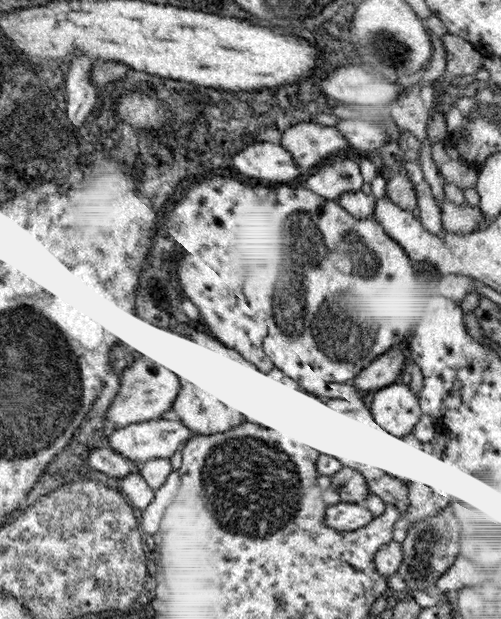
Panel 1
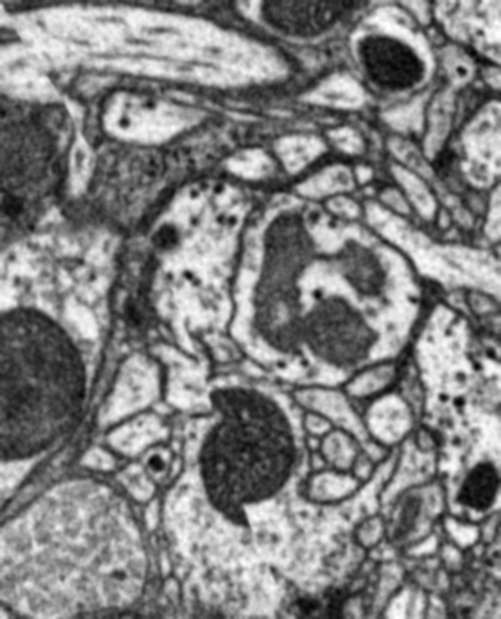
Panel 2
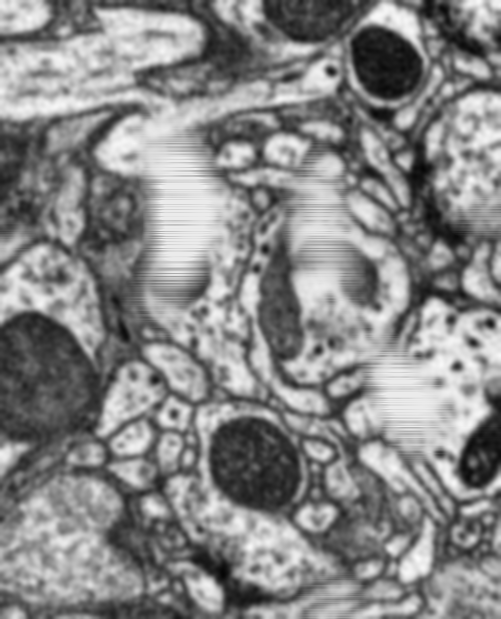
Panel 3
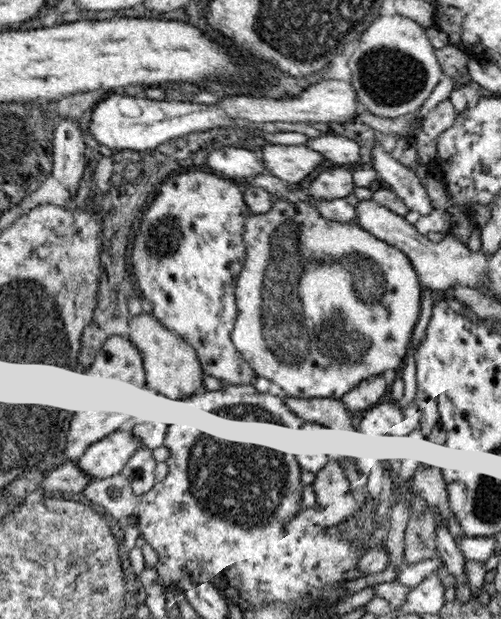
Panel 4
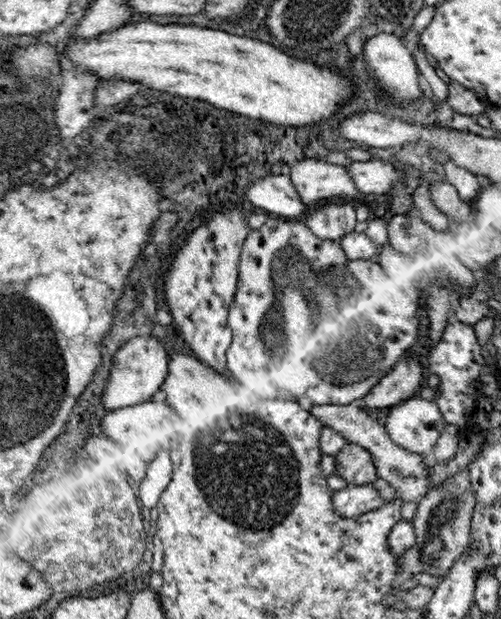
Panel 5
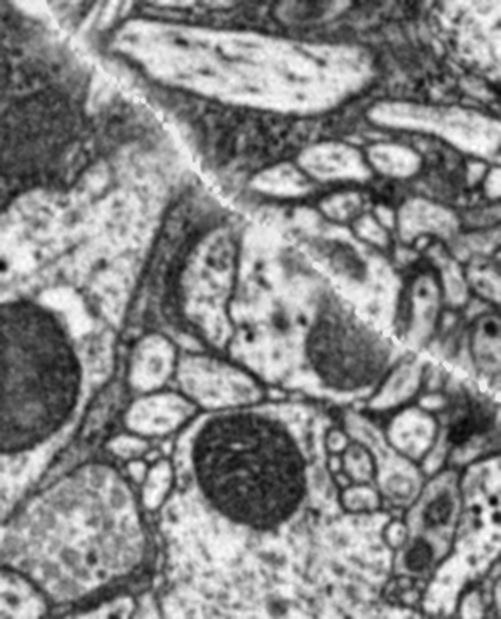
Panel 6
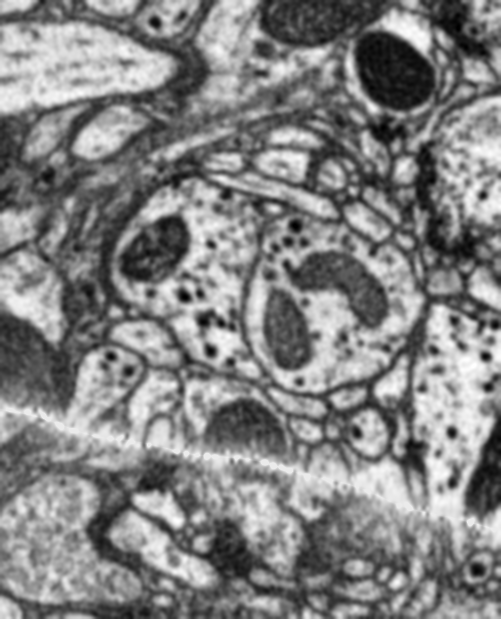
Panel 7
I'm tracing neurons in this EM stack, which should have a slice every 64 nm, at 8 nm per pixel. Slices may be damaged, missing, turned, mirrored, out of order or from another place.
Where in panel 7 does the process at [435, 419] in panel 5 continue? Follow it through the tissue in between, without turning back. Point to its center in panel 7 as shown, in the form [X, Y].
[369, 431]

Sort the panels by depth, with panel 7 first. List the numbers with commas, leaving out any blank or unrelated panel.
7, 3, 4, 2, 1, 5, 6

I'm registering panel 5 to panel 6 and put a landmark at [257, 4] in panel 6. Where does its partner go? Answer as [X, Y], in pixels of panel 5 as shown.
[266, 13]

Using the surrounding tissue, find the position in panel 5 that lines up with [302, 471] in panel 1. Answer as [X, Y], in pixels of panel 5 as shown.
[300, 452]

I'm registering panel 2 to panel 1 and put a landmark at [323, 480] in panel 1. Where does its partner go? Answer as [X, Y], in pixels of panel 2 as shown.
[314, 442]

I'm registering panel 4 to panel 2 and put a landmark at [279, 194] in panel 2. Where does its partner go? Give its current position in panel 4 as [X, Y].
[279, 199]

